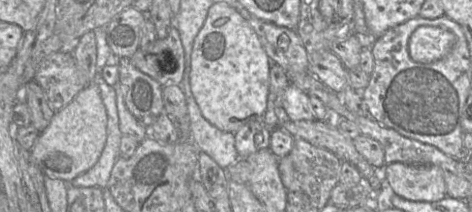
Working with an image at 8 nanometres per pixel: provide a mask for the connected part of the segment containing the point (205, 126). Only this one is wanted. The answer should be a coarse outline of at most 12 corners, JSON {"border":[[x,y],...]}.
{"border":[[191,59],[180,88],[192,142],[226,170],[240,158],[234,134],[203,117],[191,91]]}

